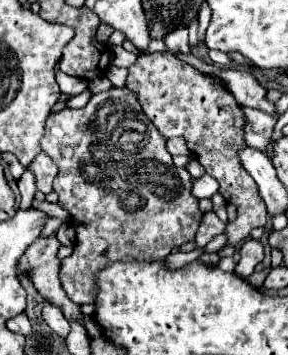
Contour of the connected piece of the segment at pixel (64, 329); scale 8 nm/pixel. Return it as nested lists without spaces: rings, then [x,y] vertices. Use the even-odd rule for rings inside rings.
[[[45,302],[45,308],[43,308],[43,318],[45,322],[49,324],[51,330],[55,330],[59,336],[67,336],[69,334],[69,322],[67,318],[61,314],[61,310],[49,302]]]

